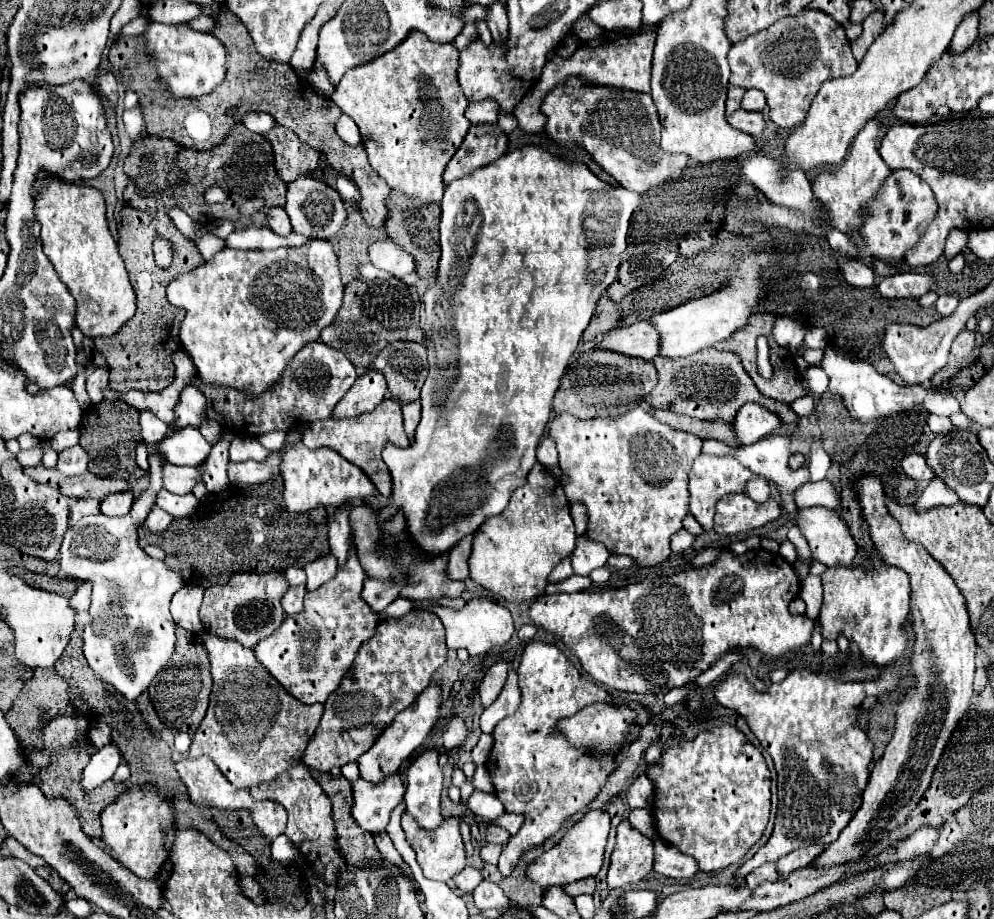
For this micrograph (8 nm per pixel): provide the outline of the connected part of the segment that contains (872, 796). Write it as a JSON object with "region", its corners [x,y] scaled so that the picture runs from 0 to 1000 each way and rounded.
{"region":[[[864,517],[864,521],[860,521],[858,526],[864,552],[866,552],[866,560],[874,573],[874,582],[876,589],[886,606],[888,613],[898,615],[908,619],[914,626],[914,634],[916,634],[916,667],[914,667],[914,676],[921,689],[921,700],[919,700],[919,713],[916,713],[916,732],[921,737],[921,745],[914,754],[908,756],[908,761],[902,767],[900,774],[900,798],[898,804],[894,806],[890,822],[880,830],[874,854],[868,863],[868,874],[866,880],[860,885],[860,889],[856,891],[856,896],[846,904],[844,913],[838,915],[836,919],[832,919],[832,924],[828,926],[828,930],[824,935],[820,935],[824,946],[830,943],[844,943],[844,939],[858,939],[860,935],[868,933],[880,917],[884,917],[886,913],[890,913],[904,896],[908,896],[912,891],[912,887],[921,880],[921,876],[925,874],[925,869],[929,867],[929,863],[933,861],[935,852],[937,852],[937,843],[941,839],[941,832],[945,830],[945,822],[949,819],[949,813],[953,811],[953,804],[957,800],[957,795],[961,793],[961,787],[971,778],[977,756],[979,756],[979,734],[981,734],[981,691],[975,682],[975,667],[973,667],[973,656],[971,650],[965,645],[961,632],[957,630],[957,626],[931,600],[931,595],[927,591],[916,591],[908,584],[908,578],[904,573],[904,569],[894,560],[892,552],[890,552],[890,536],[888,536],[888,528],[886,528],[886,519],[884,517]]]}

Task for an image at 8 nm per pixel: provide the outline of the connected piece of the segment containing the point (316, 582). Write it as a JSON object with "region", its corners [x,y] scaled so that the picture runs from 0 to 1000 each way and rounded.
{"region":[[[327,604],[309,613],[307,615],[309,643],[317,643],[319,639],[323,639],[323,634],[327,634],[329,630],[335,630],[337,621],[339,621],[339,608],[335,604]]]}

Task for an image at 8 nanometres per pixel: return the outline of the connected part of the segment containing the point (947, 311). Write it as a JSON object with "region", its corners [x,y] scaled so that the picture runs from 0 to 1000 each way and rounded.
{"region":[[[947,321],[941,330],[941,334],[947,343],[957,343],[963,336],[963,332],[965,332],[965,325],[961,321]]]}

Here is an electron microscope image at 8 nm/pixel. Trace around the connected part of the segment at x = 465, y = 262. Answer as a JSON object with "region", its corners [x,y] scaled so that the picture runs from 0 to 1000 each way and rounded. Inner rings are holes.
{"region":[[[538,158],[518,162],[518,164],[502,171],[498,177],[474,188],[472,193],[464,193],[462,197],[456,197],[448,206],[448,212],[444,217],[446,232],[444,232],[442,293],[440,293],[440,301],[438,301],[436,310],[432,310],[424,323],[424,328],[428,332],[428,358],[426,360],[428,360],[428,369],[430,369],[428,375],[430,375],[430,384],[432,384],[432,408],[424,421],[426,447],[424,447],[424,458],[418,469],[418,478],[411,486],[405,489],[395,482],[389,482],[385,489],[385,502],[389,504],[389,508],[393,513],[395,530],[393,530],[393,541],[389,543],[387,552],[381,554],[381,571],[385,571],[387,567],[393,567],[401,556],[405,556],[407,567],[409,567],[407,576],[411,580],[411,587],[420,595],[424,595],[424,602],[430,602],[430,606],[432,604],[438,606],[438,604],[448,602],[450,597],[456,597],[462,591],[462,587],[480,578],[482,571],[490,563],[502,560],[510,552],[514,536],[528,526],[530,515],[534,513],[534,508],[540,502],[538,489],[540,489],[540,484],[548,471],[548,465],[552,460],[554,436],[564,419],[564,410],[572,397],[572,391],[578,384],[578,380],[585,371],[585,365],[591,358],[591,354],[599,341],[599,332],[601,332],[603,323],[619,306],[619,299],[621,299],[621,293],[625,286],[625,273],[629,273],[631,264],[633,264],[633,243],[639,236],[637,230],[645,222],[645,214],[645,210],[631,208],[627,203],[615,203],[615,201],[607,199],[605,195],[601,195],[589,180],[582,180],[582,177],[572,180],[566,173],[560,173],[560,171],[552,169],[548,162],[538,160]],[[585,269],[591,269],[591,275],[585,275]]]}

